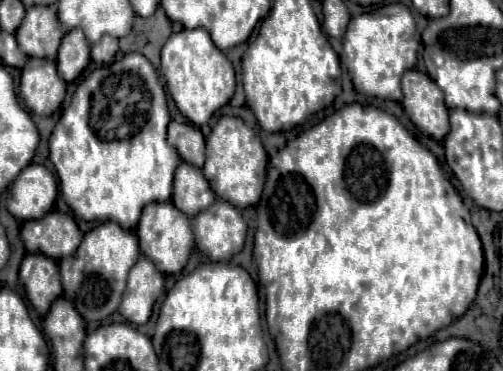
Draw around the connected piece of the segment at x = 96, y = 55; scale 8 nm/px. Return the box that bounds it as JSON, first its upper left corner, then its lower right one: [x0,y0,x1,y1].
[91,36,119,64]

